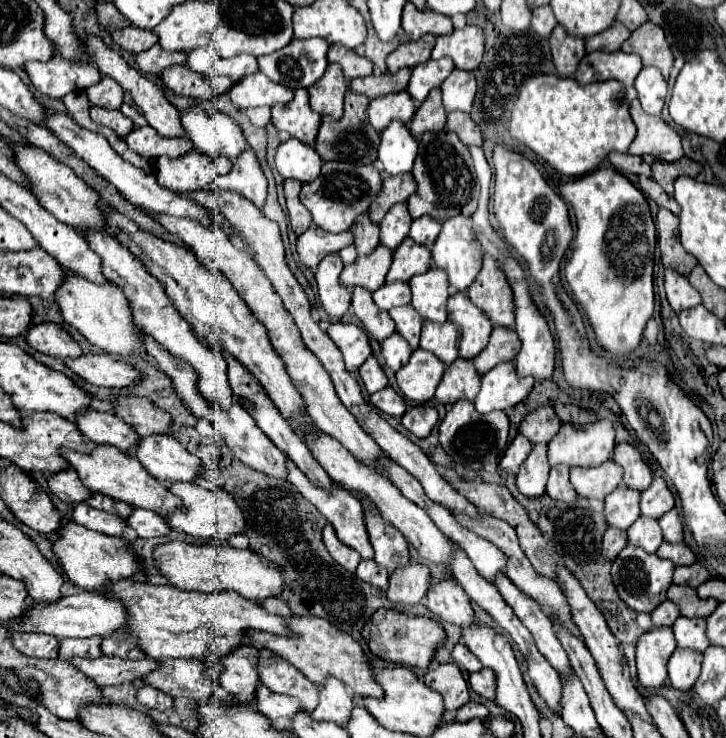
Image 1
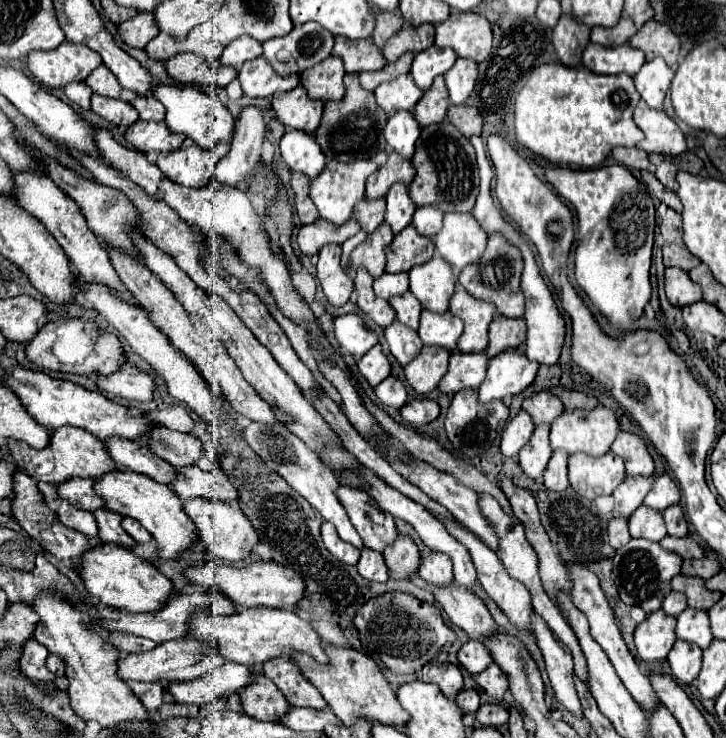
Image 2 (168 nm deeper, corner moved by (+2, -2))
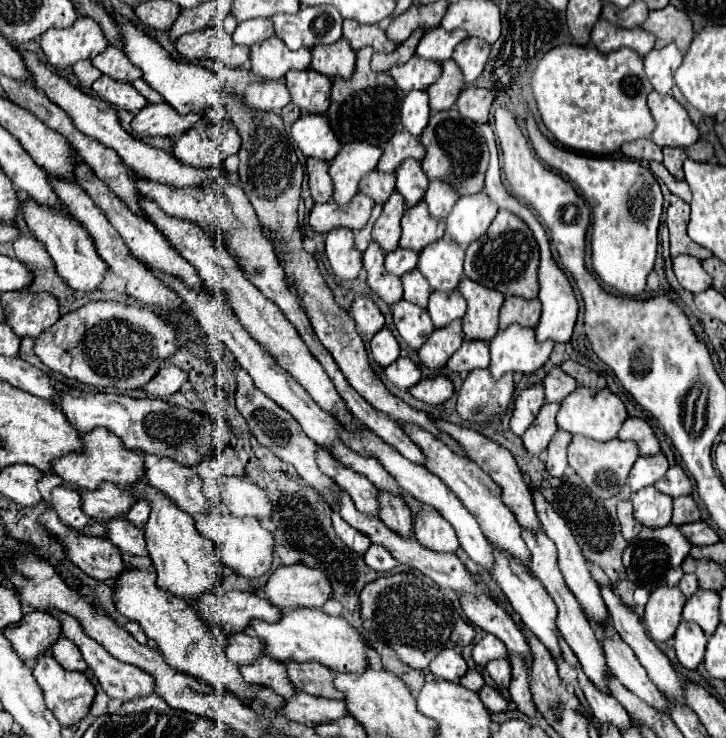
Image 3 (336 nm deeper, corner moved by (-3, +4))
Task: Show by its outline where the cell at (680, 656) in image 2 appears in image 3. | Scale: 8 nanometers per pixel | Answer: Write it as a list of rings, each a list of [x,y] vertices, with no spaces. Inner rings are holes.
[[[680,621],[676,635],[674,635],[674,649],[678,655],[678,661],[686,669],[696,669],[700,661],[704,659],[706,651],[706,635],[696,627],[696,623],[684,623]]]

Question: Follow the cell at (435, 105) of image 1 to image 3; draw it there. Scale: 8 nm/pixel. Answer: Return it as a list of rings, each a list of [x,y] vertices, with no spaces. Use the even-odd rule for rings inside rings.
[[[452,59],[444,61],[440,79],[426,89],[430,95],[430,109],[434,113],[452,109],[462,87],[464,87],[464,79],[460,75],[460,67],[456,67],[456,63]]]

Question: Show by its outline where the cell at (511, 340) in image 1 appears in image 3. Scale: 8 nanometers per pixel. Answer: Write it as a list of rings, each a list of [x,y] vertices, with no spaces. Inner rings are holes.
[[[506,299],[500,311],[500,329],[520,323],[524,327],[536,327],[540,319],[538,299]]]

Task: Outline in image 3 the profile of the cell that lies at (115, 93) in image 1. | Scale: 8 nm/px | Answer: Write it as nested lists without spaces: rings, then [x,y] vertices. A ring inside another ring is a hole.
[[[108,45],[100,55],[96,55],[96,59],[92,59],[92,63],[104,75],[110,75],[116,81],[132,83],[142,77],[142,71],[136,65],[132,65],[132,61],[126,57],[126,53],[120,51],[120,47],[116,47],[116,45]]]

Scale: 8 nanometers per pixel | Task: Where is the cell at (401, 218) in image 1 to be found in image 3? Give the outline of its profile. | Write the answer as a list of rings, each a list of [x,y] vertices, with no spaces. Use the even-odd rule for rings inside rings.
[[[406,159],[398,169],[396,169],[396,189],[404,195],[406,205],[414,207],[426,193],[428,189],[428,177],[424,175],[420,161],[416,159]]]

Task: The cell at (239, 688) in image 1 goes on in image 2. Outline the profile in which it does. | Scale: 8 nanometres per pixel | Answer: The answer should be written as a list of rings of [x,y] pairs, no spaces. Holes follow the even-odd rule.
[[[257,669],[253,683],[245,685],[239,691],[239,697],[243,711],[249,717],[263,721],[277,721],[277,717],[289,709],[289,703],[285,701],[283,693],[275,687],[271,679],[263,675],[261,669]]]

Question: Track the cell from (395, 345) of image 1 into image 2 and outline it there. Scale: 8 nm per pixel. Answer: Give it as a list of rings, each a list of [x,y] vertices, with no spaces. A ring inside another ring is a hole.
[[[393,321],[387,329],[385,329],[385,339],[389,345],[391,355],[401,363],[407,365],[423,347],[417,331],[401,325],[399,321]]]

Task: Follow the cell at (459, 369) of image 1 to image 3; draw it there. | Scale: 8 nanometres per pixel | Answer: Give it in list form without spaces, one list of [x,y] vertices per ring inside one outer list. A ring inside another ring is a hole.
[[[464,341],[462,347],[448,359],[446,367],[450,371],[472,371],[472,369],[480,369],[480,367],[488,367],[490,365],[490,349],[488,349],[488,341]]]

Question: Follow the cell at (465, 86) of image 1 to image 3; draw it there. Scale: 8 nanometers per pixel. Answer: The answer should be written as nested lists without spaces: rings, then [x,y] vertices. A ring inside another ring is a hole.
[[[466,37],[460,47],[456,47],[452,59],[458,63],[458,67],[464,73],[464,81],[472,83],[482,71],[490,55],[490,45],[484,43],[484,39]]]

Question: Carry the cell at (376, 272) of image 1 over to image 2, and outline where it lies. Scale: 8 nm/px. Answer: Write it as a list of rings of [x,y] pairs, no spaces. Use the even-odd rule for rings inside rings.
[[[383,223],[375,233],[367,235],[367,239],[351,253],[349,267],[351,269],[367,269],[373,279],[379,279],[379,275],[385,273],[385,247],[393,241],[393,233]]]

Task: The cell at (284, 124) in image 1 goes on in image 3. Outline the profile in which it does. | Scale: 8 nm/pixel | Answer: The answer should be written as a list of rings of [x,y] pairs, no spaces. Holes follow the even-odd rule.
[[[288,71],[286,85],[292,101],[302,113],[326,113],[330,105],[330,85],[332,81],[318,71]]]

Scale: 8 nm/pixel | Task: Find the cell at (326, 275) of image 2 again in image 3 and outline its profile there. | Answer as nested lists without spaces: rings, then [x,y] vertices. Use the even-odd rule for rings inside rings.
[[[336,229],[326,235],[326,255],[338,279],[356,279],[362,269],[362,253],[354,245],[354,233]]]

